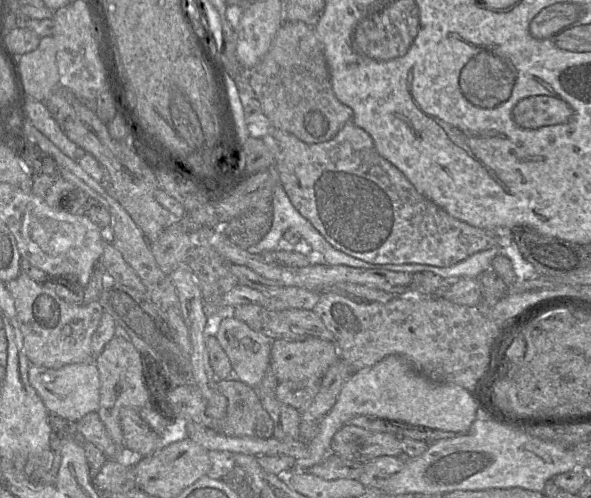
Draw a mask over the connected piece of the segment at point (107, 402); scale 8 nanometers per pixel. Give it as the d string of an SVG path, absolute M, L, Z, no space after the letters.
M114 336L104 347L102 352L94 358L100 375L100 399L98 414L103 422L107 434L120 449L122 458L126 458L123 434L120 422L120 410L123 407L140 410L149 406L151 398L149 388L144 377L142 354L134 347L130 340Z

